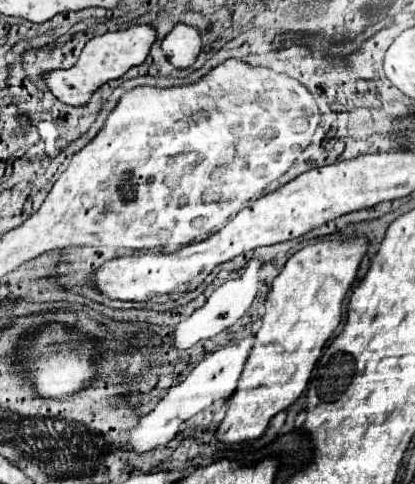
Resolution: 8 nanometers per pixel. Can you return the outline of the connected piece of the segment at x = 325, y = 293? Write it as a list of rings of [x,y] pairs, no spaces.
[[[364,237],[350,241],[316,241],[296,251],[286,261],[266,297],[262,325],[256,333],[238,387],[228,399],[226,417],[216,429],[218,441],[234,445],[260,439],[270,419],[286,411],[304,393],[326,341],[340,325],[342,299],[356,279],[366,249],[368,241]]]

